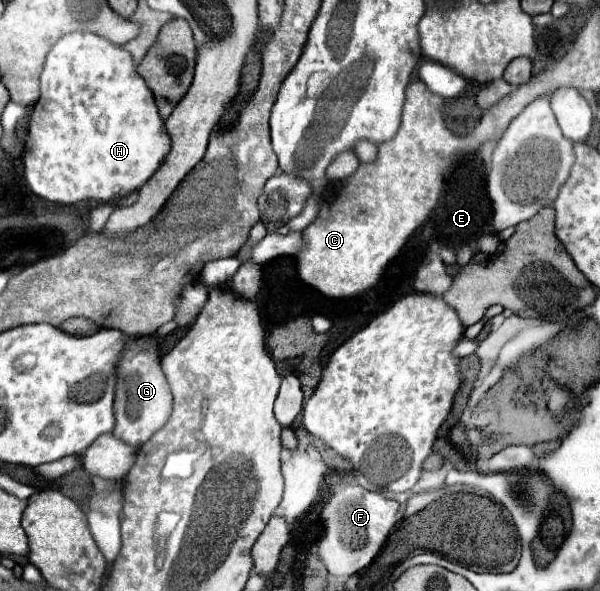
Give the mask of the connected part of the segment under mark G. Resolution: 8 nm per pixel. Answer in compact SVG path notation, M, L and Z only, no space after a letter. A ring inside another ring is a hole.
M129 338L129 344L131 348L127 348L119 360L119 380L117 380L117 396L115 396L117 422L115 422L113 434L125 444L141 446L167 422L173 408L173 396L159 364L161 350L159 348L143 350L137 338L135 338L135 344L133 344L133 338Z

